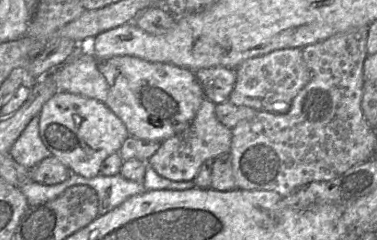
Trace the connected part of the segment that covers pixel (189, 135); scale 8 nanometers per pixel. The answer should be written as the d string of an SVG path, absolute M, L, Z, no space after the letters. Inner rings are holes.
M204 98L190 125L181 133L161 142L159 149L148 160L160 176L177 182L192 181L206 160L216 159L230 151L232 130L217 119L215 107L215 103Z

